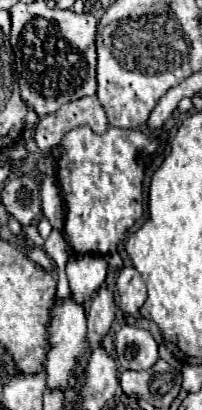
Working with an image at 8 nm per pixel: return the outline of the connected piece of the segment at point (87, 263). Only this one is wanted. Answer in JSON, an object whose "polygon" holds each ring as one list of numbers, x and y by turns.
{"polygon":[[70,256,66,264,72,300,84,304,96,294,106,278,106,262,102,256]]}

